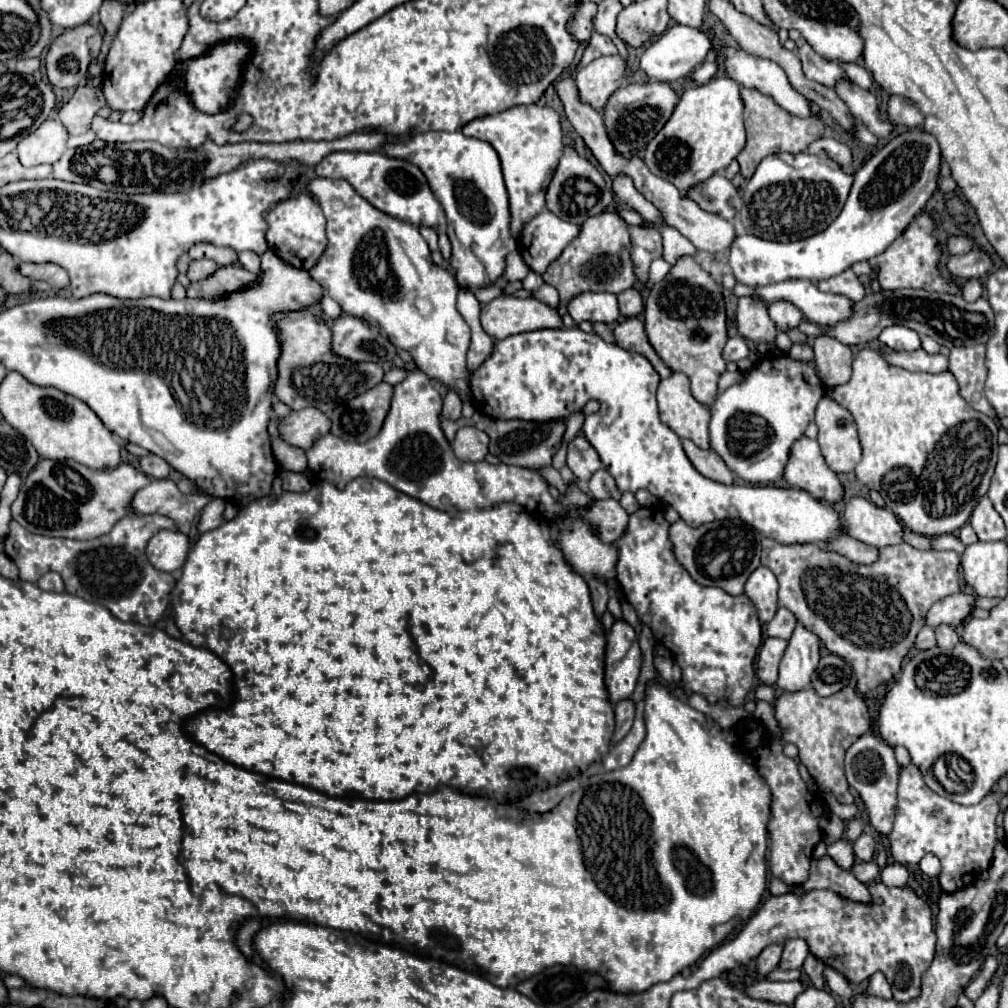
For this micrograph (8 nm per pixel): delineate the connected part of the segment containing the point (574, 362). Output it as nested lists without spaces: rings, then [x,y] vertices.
[[[558,328],[558,330],[534,330],[508,336],[504,340],[494,340],[490,358],[480,364],[480,368],[470,378],[474,408],[490,418],[498,420],[528,420],[528,422],[552,422],[566,420],[574,412],[582,412],[588,400],[600,400],[600,416],[584,418],[582,434],[594,446],[604,468],[616,480],[622,492],[636,492],[646,488],[654,496],[668,502],[678,510],[682,520],[690,526],[700,526],[712,520],[740,518],[752,524],[766,538],[778,544],[826,544],[840,534],[846,534],[842,516],[832,506],[822,504],[810,492],[798,488],[778,488],[778,486],[754,486],[754,484],[732,484],[724,486],[720,482],[704,478],[684,456],[680,438],[662,424],[658,416],[656,390],[660,384],[658,372],[652,368],[646,356],[620,348],[618,344],[608,344],[594,332],[582,332],[580,328]]]

